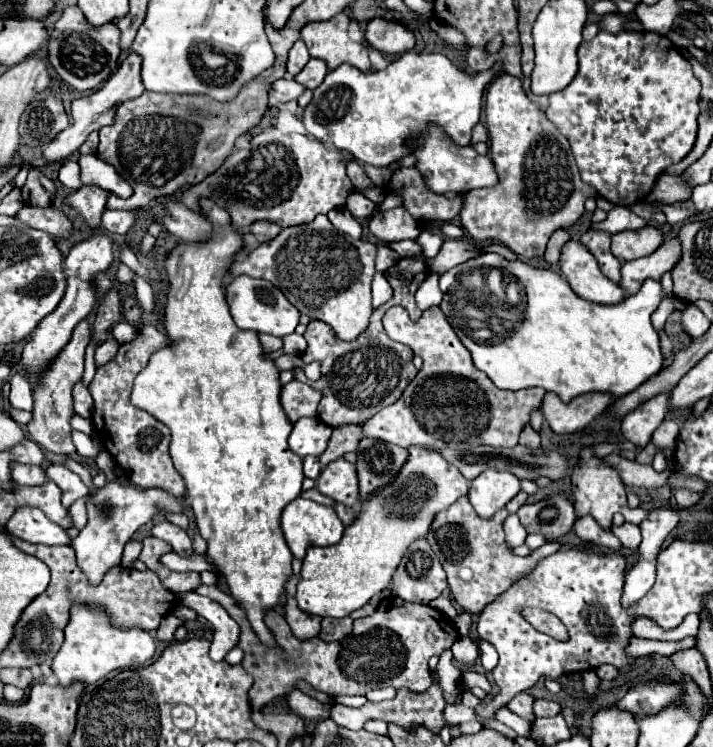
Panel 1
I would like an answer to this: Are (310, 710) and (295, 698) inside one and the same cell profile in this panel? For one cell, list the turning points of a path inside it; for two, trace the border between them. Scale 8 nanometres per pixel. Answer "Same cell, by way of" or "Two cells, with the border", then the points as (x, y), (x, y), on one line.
Same cell, by way of (303, 706)

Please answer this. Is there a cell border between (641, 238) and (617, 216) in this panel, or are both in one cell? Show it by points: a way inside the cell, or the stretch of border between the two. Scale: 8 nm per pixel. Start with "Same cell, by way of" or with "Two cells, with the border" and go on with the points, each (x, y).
Two cells, with the border (611, 234), (620, 233), (620, 231), (641, 229), (642, 227), (645, 227), (648, 224)

